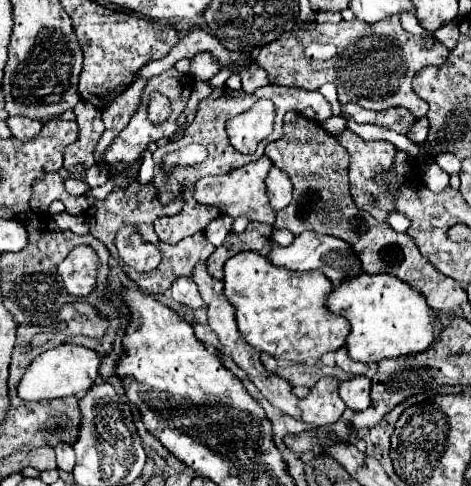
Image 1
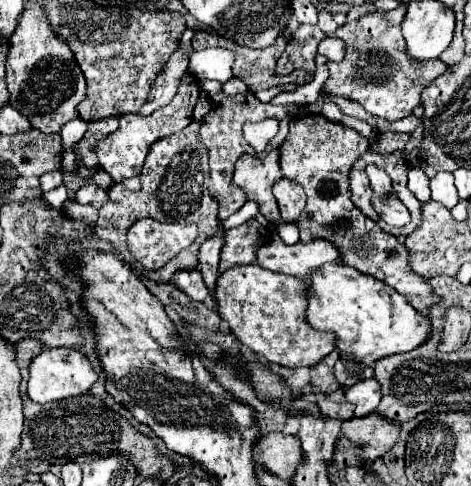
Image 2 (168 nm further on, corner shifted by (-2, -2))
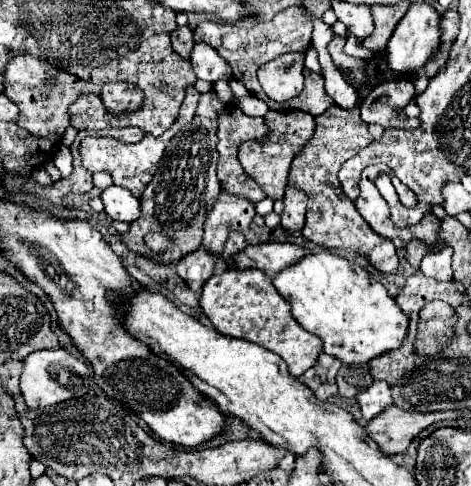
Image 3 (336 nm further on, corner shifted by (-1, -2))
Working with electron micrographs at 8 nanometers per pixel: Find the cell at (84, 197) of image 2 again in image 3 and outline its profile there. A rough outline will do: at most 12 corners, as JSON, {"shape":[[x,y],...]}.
{"shape":[[110,186],[100,194],[108,218],[134,222],[140,200]]}

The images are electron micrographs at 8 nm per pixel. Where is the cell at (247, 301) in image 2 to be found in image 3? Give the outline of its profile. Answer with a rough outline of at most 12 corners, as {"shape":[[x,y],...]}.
{"shape":[[228,268],[198,302],[220,334],[280,354],[294,378],[322,342],[262,270]]}

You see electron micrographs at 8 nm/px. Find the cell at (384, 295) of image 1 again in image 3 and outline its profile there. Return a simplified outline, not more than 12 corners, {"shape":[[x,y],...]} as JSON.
{"shape":[[308,254],[272,284],[342,364],[404,342],[408,316],[362,266]]}

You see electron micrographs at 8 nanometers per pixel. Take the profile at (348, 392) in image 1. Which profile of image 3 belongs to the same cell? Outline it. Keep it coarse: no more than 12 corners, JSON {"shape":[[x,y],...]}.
{"shape":[[372,382],[356,396],[366,420],[392,406],[388,382]]}

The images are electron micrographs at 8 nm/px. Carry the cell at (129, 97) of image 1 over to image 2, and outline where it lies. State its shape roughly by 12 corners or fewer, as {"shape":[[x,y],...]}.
{"shape":[[181,50],[155,78],[145,106],[149,116],[173,100],[189,58]]}

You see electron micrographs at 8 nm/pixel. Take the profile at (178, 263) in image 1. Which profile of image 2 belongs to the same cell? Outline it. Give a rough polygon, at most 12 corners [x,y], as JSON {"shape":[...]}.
{"shape":[[199,124],[155,142],[141,174],[111,186],[93,226],[127,258],[135,220],[197,222],[197,240],[147,272],[195,270],[217,236]]}

